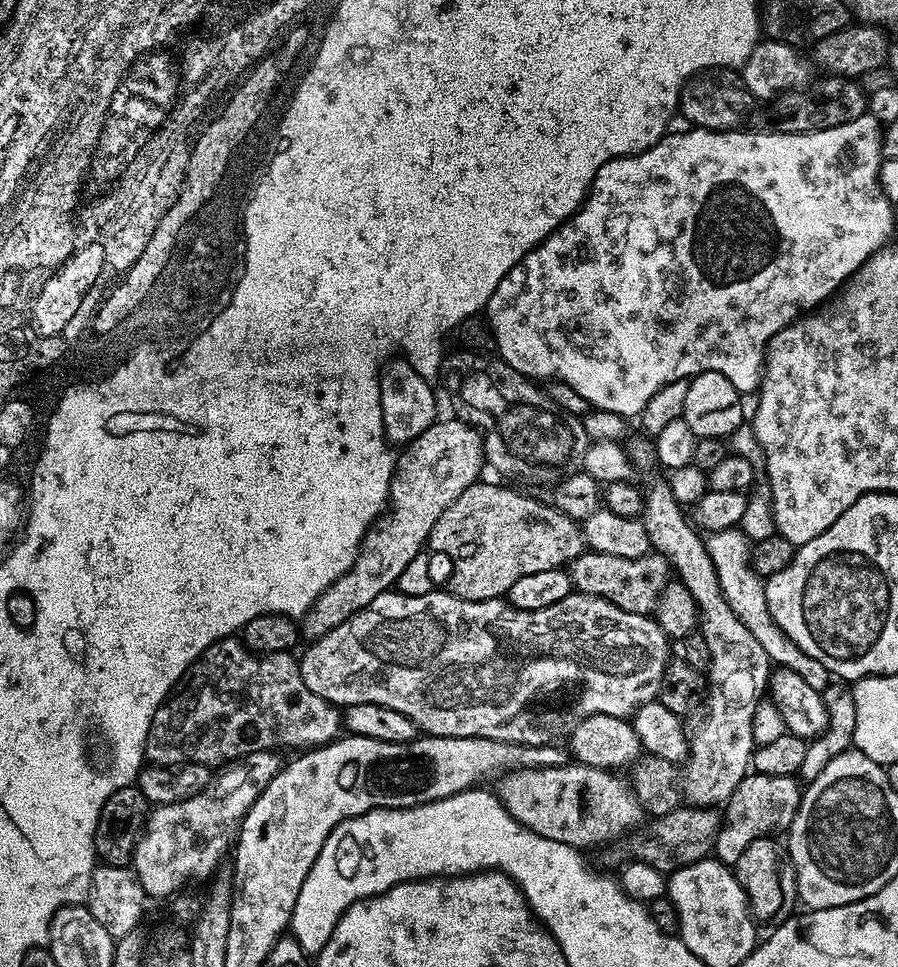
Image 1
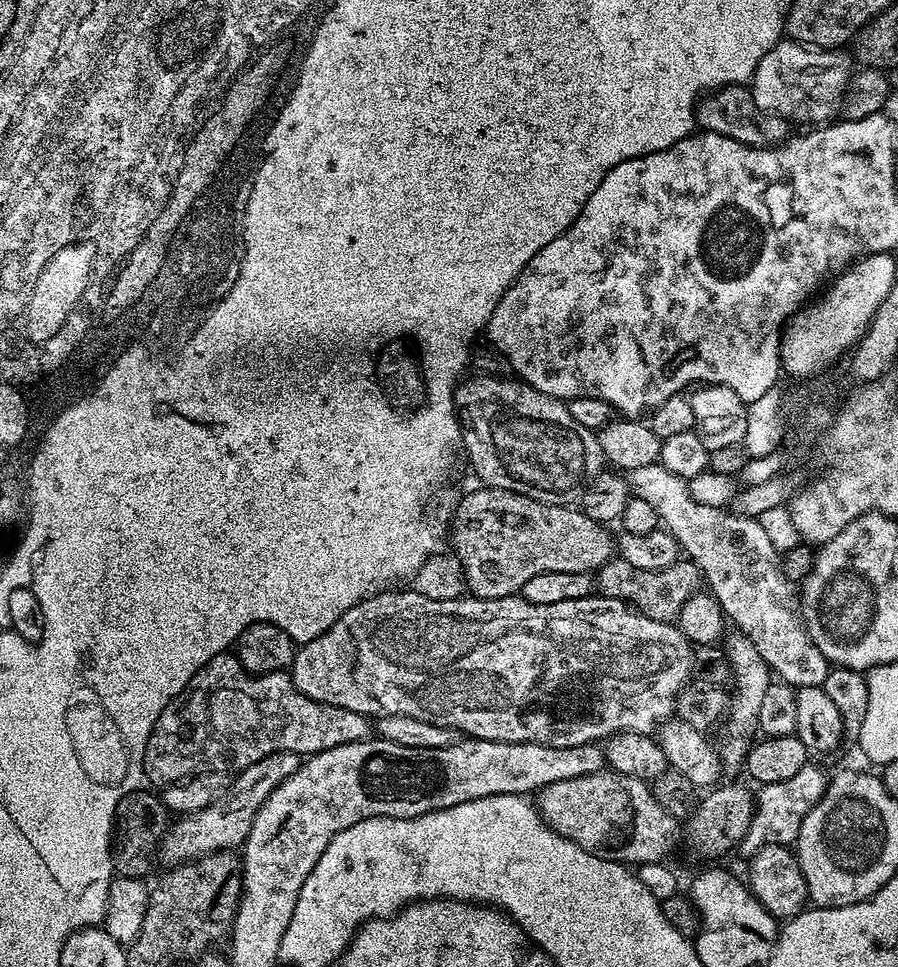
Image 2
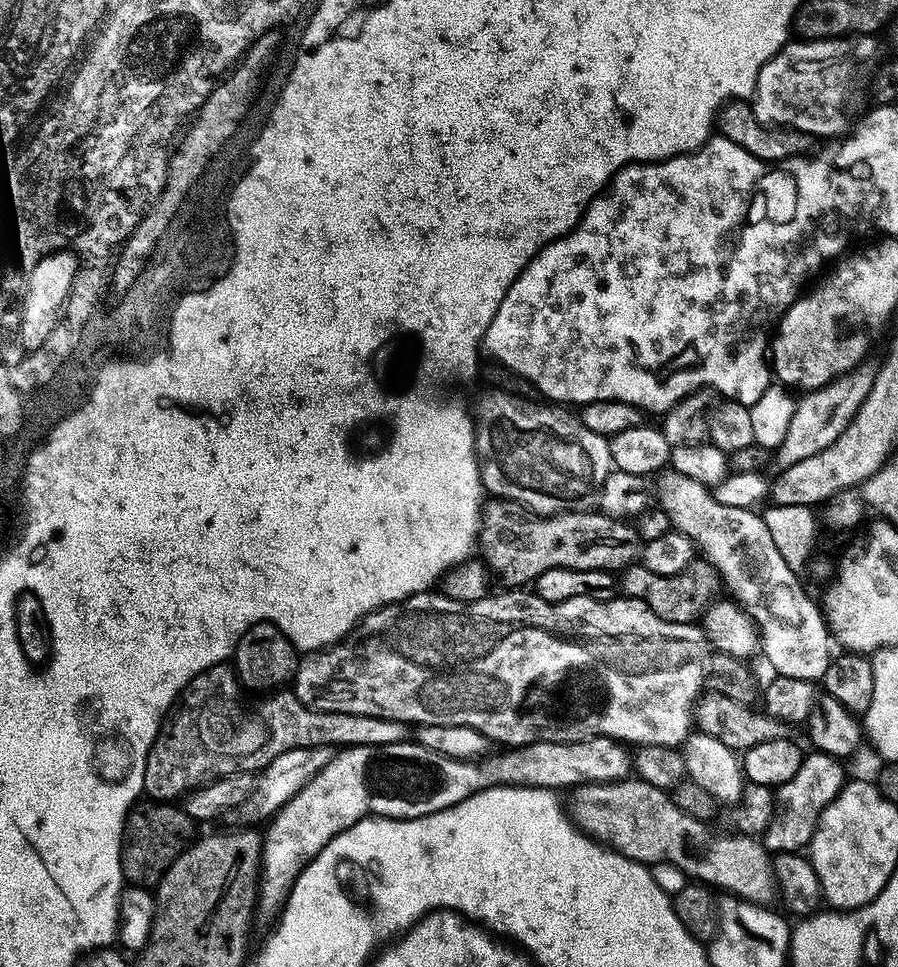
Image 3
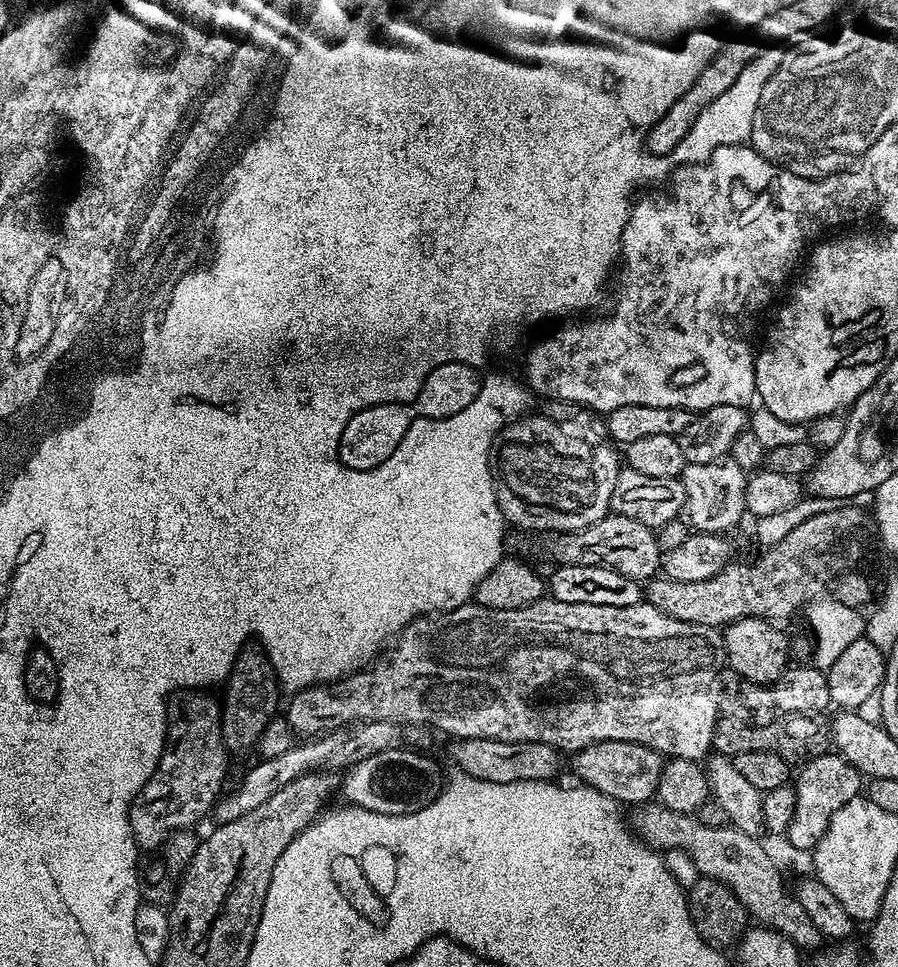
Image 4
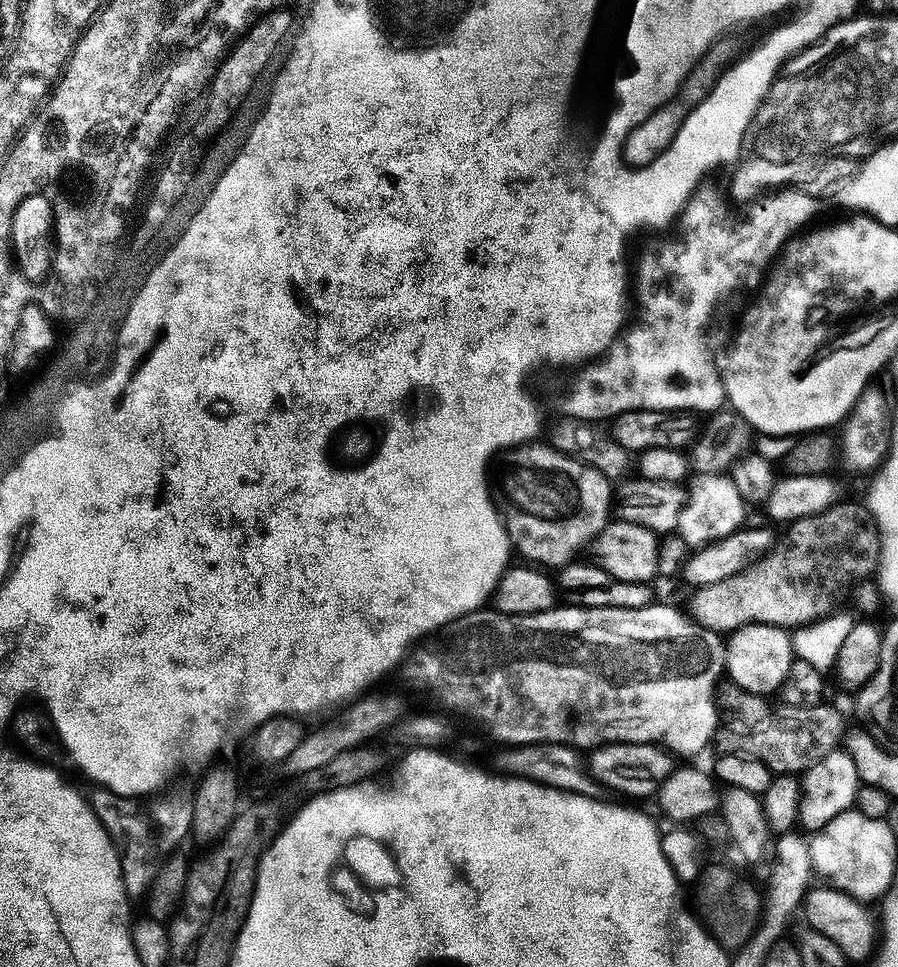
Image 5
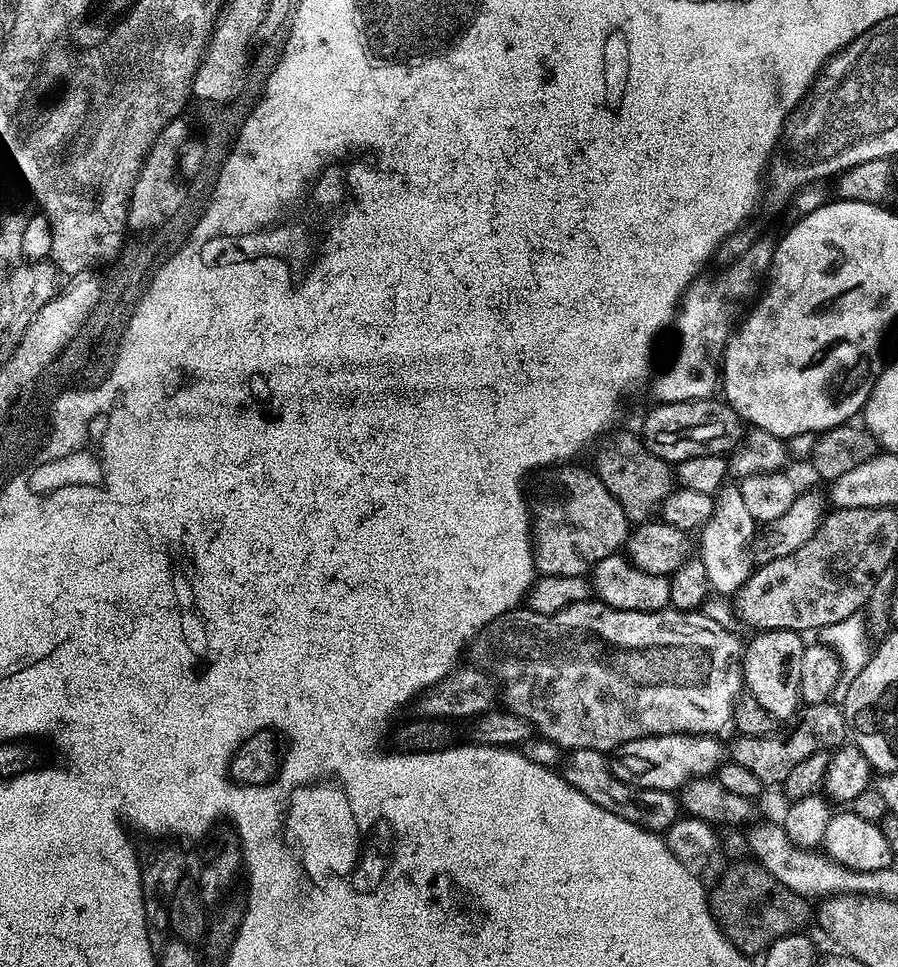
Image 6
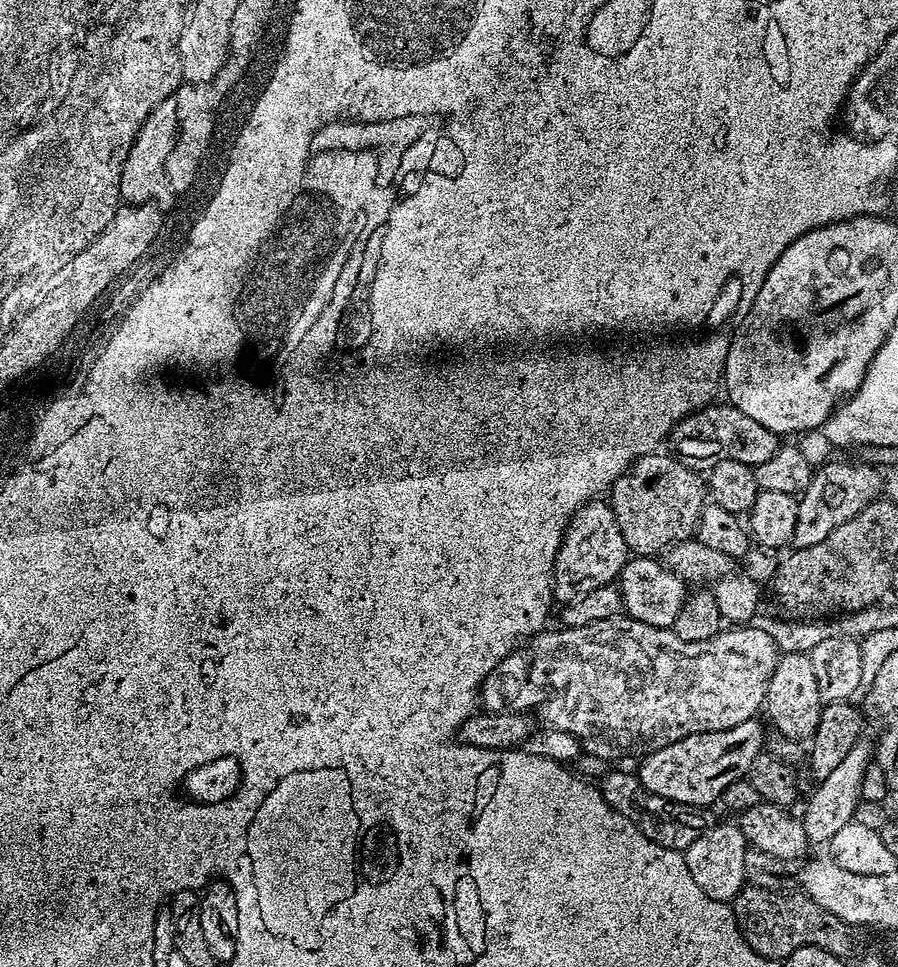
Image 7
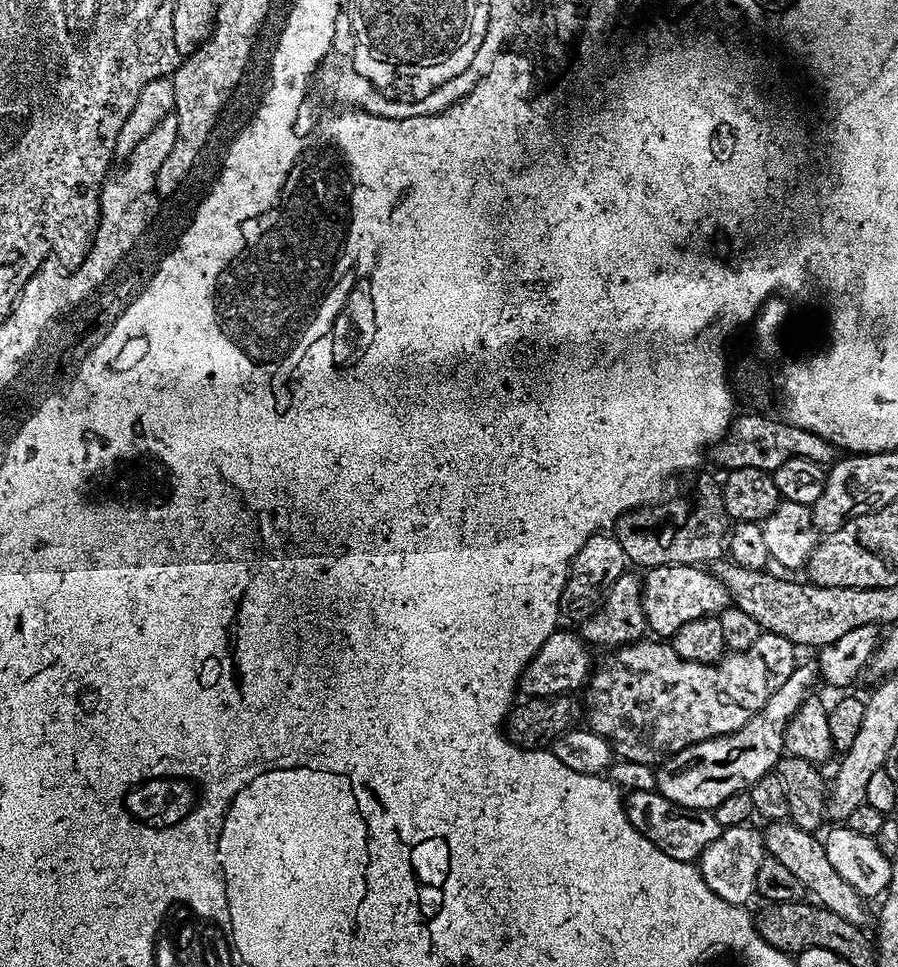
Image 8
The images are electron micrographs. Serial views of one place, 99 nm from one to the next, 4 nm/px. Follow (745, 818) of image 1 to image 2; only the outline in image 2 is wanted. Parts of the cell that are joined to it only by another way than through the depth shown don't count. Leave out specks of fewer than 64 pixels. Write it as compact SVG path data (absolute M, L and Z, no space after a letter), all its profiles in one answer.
M810 762L802 766L798 774L786 778L786 782L759 785L755 793L756 809L750 818L750 830L746 830L746 836L742 838L738 852L741 852L744 858L750 858L755 852L762 850L762 846L795 845L802 830L802 822L806 822L806 814L810 814L810 810L822 798L828 782L829 777L824 776L823 770L816 765L816 762Z

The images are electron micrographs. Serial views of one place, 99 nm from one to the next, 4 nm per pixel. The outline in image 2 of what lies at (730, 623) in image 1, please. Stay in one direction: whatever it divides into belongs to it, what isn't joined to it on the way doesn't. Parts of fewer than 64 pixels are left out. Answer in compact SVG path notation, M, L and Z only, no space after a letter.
M739 634L730 636L727 637L729 640L728 646L726 645L726 657L731 668L730 703L728 715L722 724L724 733L720 736L720 744L718 740L720 762L725 769L736 768L739 764L741 767L747 761L750 741L753 739L752 731L755 733L758 728L758 709L762 697L766 694L766 686L770 682L770 669L762 654L754 650L754 642Z

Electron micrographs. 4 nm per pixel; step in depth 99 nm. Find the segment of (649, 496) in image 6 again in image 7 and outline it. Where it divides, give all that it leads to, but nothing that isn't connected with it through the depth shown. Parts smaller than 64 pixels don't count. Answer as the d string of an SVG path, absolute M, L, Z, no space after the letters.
M659 451L639 456L621 476L612 483L610 503L612 513L618 522L618 530L626 542L629 553L638 556L655 557L663 553L668 545L676 540L687 540L695 533L696 523L700 520L700 511L706 503L706 480L695 468L689 468L675 455L660 456Z

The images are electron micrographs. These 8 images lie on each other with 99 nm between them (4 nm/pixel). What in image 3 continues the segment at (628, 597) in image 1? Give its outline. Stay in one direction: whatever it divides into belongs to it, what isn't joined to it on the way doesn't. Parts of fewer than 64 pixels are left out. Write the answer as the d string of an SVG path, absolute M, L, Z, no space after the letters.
M703 558L693 559L678 574L669 576L654 574L643 563L637 562L623 569L618 584L623 595L631 596L634 600L644 600L649 610L658 614L658 618L675 624L697 623L722 592L722 581L716 573L716 567Z

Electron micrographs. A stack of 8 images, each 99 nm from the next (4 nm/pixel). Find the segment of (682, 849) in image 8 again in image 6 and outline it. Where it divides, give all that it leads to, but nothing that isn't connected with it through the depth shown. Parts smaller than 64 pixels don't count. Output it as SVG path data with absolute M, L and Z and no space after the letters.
M577 748L569 756L572 757L569 758L568 765L562 768L565 782L582 794L586 794L590 802L602 806L602 810L610 810L610 814L626 822L634 822L639 828L645 828L647 832L657 834L667 833L668 828L676 823L681 815L679 799L673 793L653 788L636 788L633 784L622 782L612 773L612 765L605 753Z

